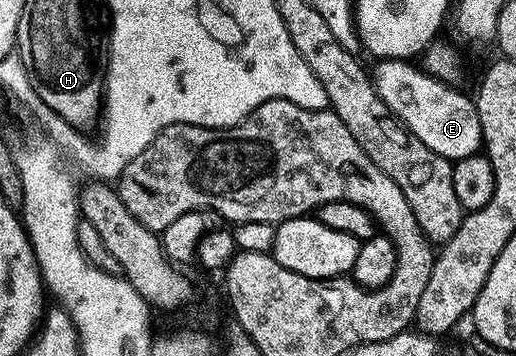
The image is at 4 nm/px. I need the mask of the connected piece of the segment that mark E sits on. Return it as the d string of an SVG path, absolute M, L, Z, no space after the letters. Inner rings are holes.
M379 61L376 66L376 70L373 69L372 72L372 79L378 95L380 96L380 98L382 98L391 114L395 116L395 118L397 118L397 120L399 120L399 122L401 122L403 126L407 127L407 129L409 129L411 133L416 135L418 140L421 140L421 142L423 142L425 146L428 146L428 148L430 148L432 152L435 152L436 154L438 154L438 156L442 156L442 158L453 164L470 157L477 156L481 153L481 150L483 149L485 143L485 140L483 138L483 124L480 122L478 105L471 97L469 99L466 95L458 92L459 89L456 89L453 85L447 85L443 83L441 80L436 79L434 76L428 75L423 69L420 69L419 67L418 69L414 68L415 65L413 63L410 63L409 61Z

